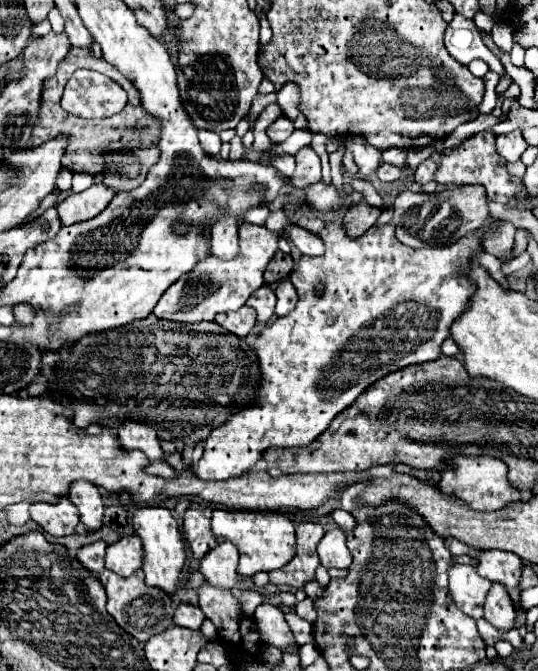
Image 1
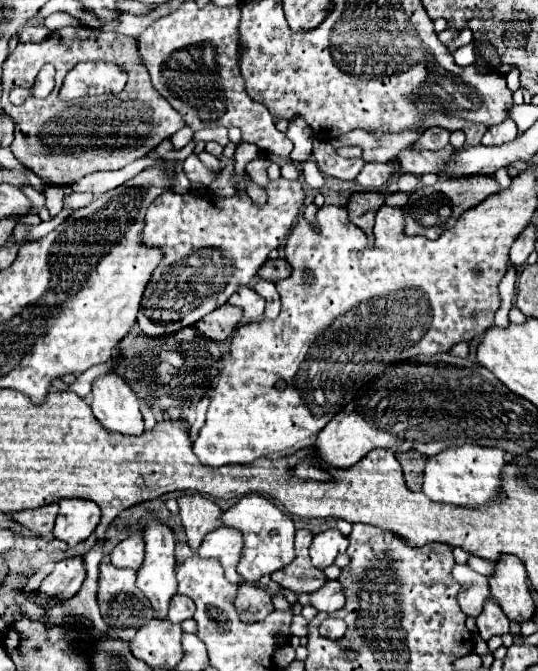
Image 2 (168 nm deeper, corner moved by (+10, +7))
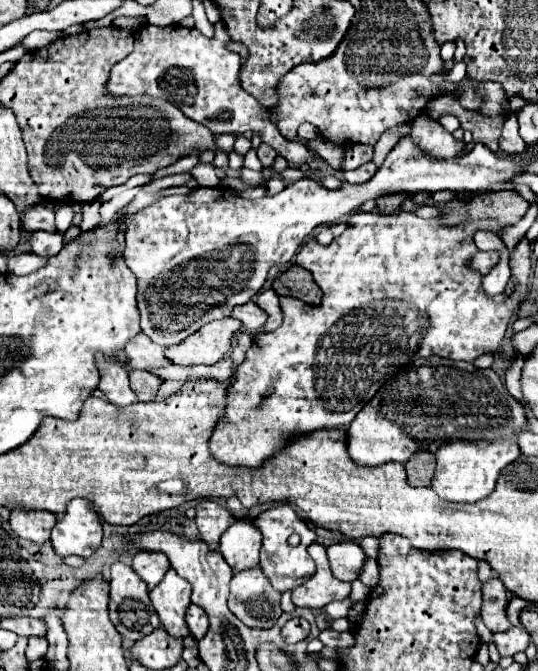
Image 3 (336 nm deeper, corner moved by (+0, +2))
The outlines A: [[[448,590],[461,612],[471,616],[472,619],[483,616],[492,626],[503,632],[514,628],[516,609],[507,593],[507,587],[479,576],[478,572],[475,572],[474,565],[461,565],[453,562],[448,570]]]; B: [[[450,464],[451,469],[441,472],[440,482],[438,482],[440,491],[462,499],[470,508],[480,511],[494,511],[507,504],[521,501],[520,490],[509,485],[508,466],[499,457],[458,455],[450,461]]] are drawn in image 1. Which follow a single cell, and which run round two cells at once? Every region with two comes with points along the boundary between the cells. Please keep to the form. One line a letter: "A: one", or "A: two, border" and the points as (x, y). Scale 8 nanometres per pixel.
A: two, border (492, 583), (481, 606), (483, 615)
B: one

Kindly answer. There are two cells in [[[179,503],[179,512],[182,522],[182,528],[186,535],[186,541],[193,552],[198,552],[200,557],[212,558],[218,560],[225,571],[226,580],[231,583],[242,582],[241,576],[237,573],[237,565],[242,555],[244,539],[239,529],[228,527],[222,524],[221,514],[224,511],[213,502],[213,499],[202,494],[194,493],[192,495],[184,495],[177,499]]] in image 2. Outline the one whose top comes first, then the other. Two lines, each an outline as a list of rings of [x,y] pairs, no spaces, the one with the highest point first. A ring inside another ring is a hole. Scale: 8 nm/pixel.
[[[198,493],[179,497],[177,503],[186,541],[191,550],[196,552],[205,536],[221,527],[221,514],[224,511],[221,511],[212,498]]]
[[[221,524],[221,527],[205,536],[197,552],[200,557],[218,560],[225,571],[226,580],[238,584],[242,579],[236,567],[242,555],[243,544],[244,539],[239,529]]]

